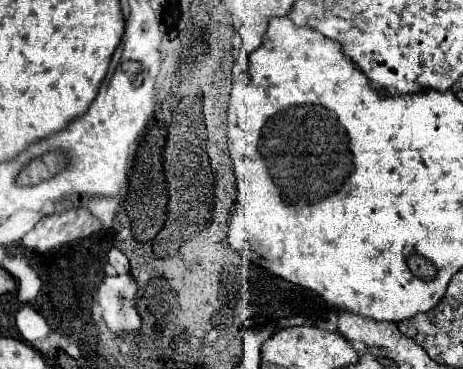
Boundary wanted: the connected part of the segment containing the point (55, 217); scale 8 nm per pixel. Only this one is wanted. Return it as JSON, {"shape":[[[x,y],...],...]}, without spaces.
{"shape":[[[68,209],[40,219],[38,225],[22,237],[22,245],[28,251],[46,253],[70,241],[98,233],[100,229],[102,223],[94,219],[94,215],[88,209]]]}

